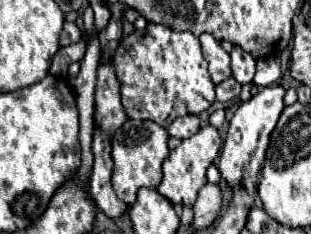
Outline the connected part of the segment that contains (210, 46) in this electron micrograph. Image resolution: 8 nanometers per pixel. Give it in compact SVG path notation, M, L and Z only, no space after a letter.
M203 33L199 37L199 41L201 41L201 47L203 47L203 55L209 61L209 75L213 79L213 83L217 85L217 83L229 79L231 77L229 53L225 53L223 47L219 45L219 41L209 33Z

